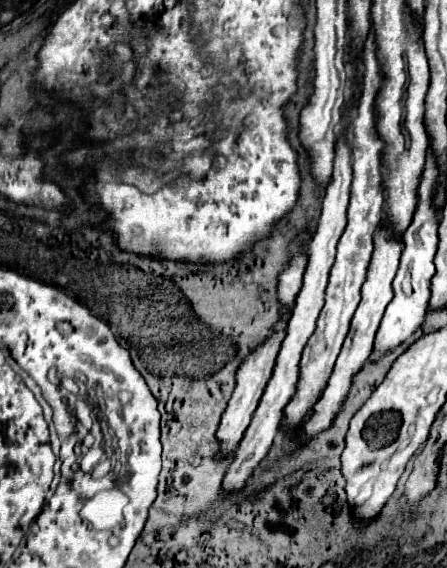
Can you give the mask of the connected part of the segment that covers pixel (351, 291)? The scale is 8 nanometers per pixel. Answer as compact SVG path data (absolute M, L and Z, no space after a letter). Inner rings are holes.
M370 33L364 53L362 53L362 63L364 63L364 75L362 75L362 91L360 99L354 111L354 119L350 123L350 147L352 147L352 187L350 187L350 205L348 205L348 225L338 241L338 253L336 261L330 271L330 281L326 287L326 303L320 311L320 317L316 321L314 335L306 343L306 349L302 351L300 359L300 379L298 379L298 391L290 399L290 405L286 405L282 413L282 429L280 433L286 433L290 425L298 425L302 417L306 417L310 405L318 401L322 391L326 389L326 383L332 375L334 363L338 359L338 353L342 349L342 343L346 339L354 309L358 307L360 301L360 287L362 281L366 281L366 265L370 265L370 253L374 251L372 239L374 233L382 221L382 203L384 203L384 193L382 193L382 141L376 135L376 119L372 111L372 101L374 95L380 87L380 65L374 55L374 37Z

